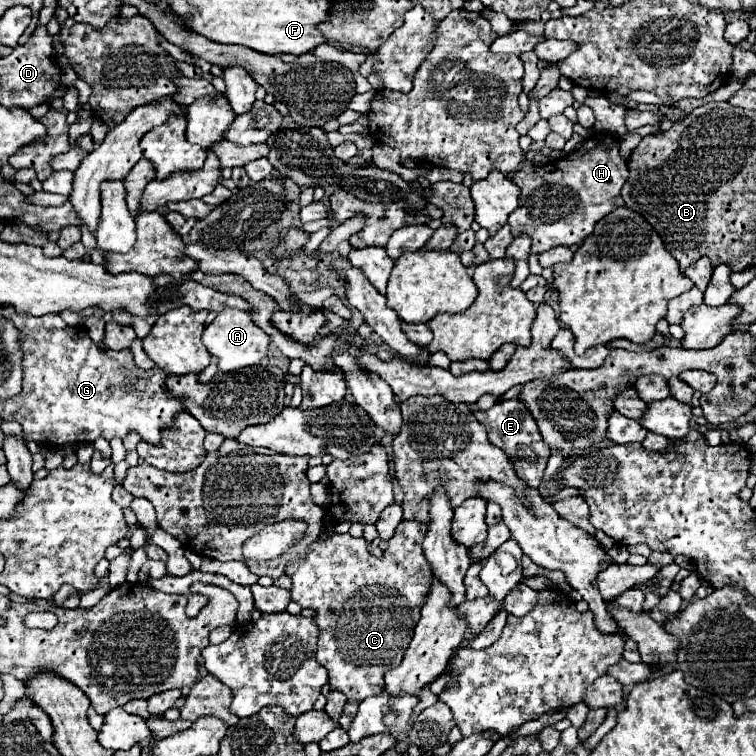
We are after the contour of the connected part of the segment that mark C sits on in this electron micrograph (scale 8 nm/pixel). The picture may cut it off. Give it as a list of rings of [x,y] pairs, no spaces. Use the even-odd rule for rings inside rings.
[[[400,521],[396,535],[388,541],[388,549],[384,551],[382,557],[370,555],[364,539],[354,539],[350,533],[344,533],[344,535],[332,533],[326,539],[316,539],[308,547],[306,555],[286,565],[286,575],[290,575],[294,583],[290,589],[292,601],[296,601],[302,607],[316,609],[314,621],[320,627],[316,659],[322,667],[328,669],[330,687],[336,691],[342,691],[348,697],[348,705],[344,707],[340,717],[340,727],[344,731],[350,729],[350,723],[358,711],[358,705],[366,697],[378,695],[384,691],[384,673],[402,661],[402,655],[414,635],[414,627],[418,625],[418,619],[420,619],[420,609],[432,587],[430,583],[432,571],[422,551],[426,529],[428,525],[420,521]]]

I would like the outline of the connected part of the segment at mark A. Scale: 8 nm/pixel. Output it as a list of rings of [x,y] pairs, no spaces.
[[[226,307],[222,313],[218,313],[218,317],[210,325],[206,325],[202,341],[210,351],[210,355],[218,357],[218,369],[226,373],[260,363],[266,357],[270,337],[252,321],[250,313]]]

